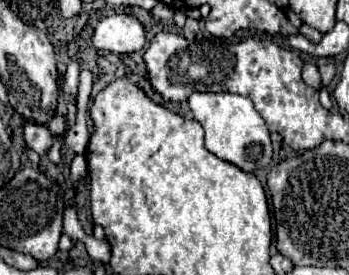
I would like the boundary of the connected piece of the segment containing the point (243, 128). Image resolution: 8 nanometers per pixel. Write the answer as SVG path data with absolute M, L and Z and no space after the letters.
M193 93L189 97L189 109L205 129L205 147L219 159L247 173L259 171L271 163L273 147L267 123L255 111L249 97L233 93Z

